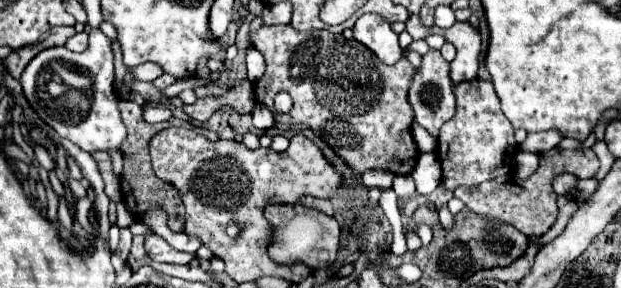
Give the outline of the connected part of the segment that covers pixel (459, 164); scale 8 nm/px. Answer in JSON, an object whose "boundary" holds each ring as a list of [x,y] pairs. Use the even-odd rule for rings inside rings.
{"boundary":[[[473,79],[453,85],[457,97],[457,113],[441,127],[437,155],[443,167],[443,185],[457,189],[461,185],[481,185],[483,181],[503,177],[511,171],[511,161],[517,151],[511,121],[499,109],[499,97],[491,81]]]}

